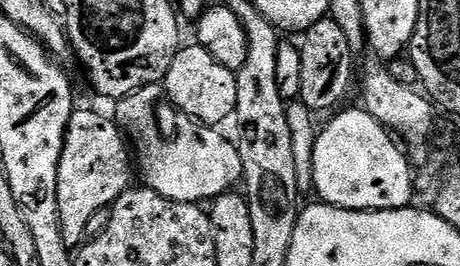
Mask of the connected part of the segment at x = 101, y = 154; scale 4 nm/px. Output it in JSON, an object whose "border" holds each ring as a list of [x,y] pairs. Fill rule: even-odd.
{"border":[[[77,109],[72,119],[69,120],[68,130],[64,134],[64,147],[58,164],[58,212],[60,213],[62,240],[69,248],[79,247],[89,233],[87,230],[92,217],[99,210],[107,211],[112,203],[118,201],[133,185],[134,158],[130,153],[129,143],[119,125],[111,117],[108,118],[103,118],[102,115],[95,114],[92,110]]]}

